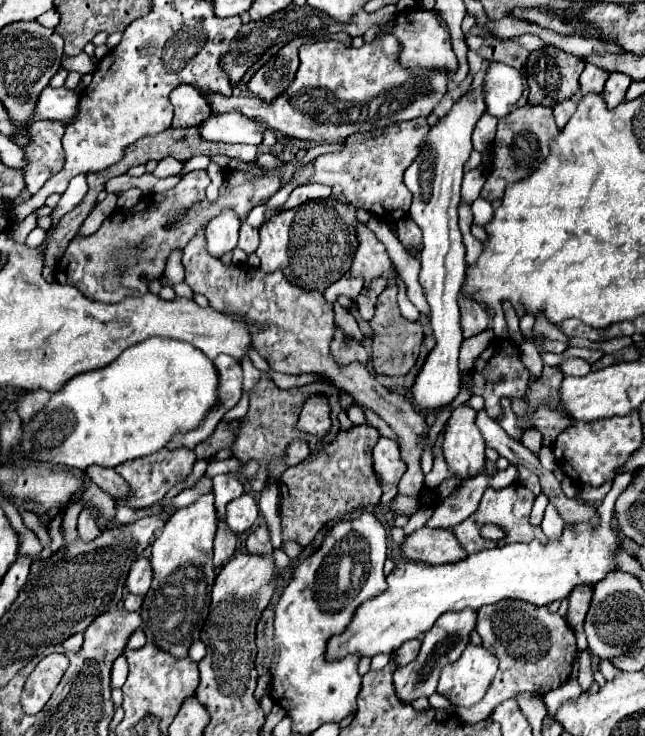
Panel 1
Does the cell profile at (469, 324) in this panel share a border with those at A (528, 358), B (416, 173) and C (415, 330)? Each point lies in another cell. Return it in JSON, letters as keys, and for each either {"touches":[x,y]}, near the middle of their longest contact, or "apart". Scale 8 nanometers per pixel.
{"A":"apart","B":{"touches":[459,319]},"C":"apart"}

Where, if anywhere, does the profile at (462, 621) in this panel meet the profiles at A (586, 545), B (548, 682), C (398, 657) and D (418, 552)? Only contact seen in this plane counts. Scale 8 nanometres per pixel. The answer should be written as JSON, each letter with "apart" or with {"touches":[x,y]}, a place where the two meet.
{"A":{"touches":[447,612]},"B":{"touches":[476,621]},"C":{"touches":[414,659]},"D":"apart"}

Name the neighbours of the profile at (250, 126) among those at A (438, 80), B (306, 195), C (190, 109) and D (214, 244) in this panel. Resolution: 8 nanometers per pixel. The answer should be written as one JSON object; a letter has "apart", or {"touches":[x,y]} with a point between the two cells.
{"A":{"touches":[236,112]},"B":"apart","C":{"touches":[206,119]},"D":"apart"}

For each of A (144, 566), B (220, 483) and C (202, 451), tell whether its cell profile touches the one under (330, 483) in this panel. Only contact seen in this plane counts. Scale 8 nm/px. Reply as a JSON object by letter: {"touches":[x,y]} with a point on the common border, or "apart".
{"A":"apart","B":"apart","C":{"touches":[326,443]}}

